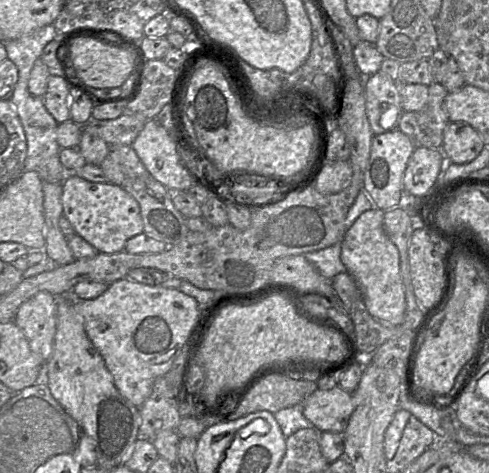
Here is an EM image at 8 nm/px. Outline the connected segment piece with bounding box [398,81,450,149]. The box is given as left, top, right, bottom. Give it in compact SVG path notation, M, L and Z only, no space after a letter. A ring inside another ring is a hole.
M435 81L428 86L428 91L426 106L420 111L404 111L398 129L411 139L414 147L441 149L443 132L450 122L444 103L448 92Z

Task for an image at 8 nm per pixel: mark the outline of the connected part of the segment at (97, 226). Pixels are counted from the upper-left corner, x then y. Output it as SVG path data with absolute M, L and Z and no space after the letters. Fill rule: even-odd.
M68 173L62 183L63 214L75 233L99 253L113 254L124 250L126 240L143 232L143 220L138 202L121 185L90 182Z

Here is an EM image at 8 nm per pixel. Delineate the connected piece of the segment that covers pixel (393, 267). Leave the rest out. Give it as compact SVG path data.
M372 208L357 218L343 237L341 261L360 289L370 315L386 327L395 327L404 321L406 299L399 250L384 229L384 215L380 208Z

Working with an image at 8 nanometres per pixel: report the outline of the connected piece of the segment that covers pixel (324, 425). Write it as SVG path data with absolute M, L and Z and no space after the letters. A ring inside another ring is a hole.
M338 385L329 390L316 389L302 406L303 415L319 432L343 433L354 410L352 393Z

